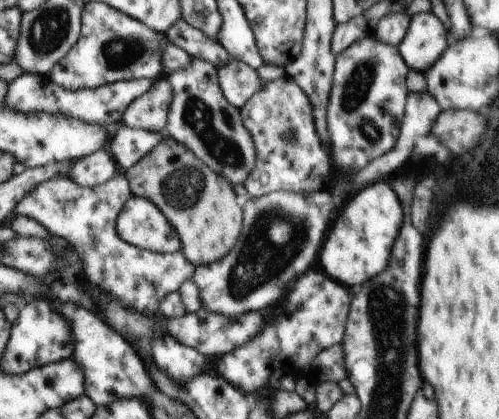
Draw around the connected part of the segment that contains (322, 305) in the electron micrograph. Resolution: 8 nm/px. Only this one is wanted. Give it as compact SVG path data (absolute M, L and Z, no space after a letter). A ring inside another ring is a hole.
M309 270L297 280L283 312L275 312L255 338L223 355L217 362L219 376L231 382L234 389L256 396L258 390L267 386L273 372L285 368L287 364L297 366L302 372L317 355L342 342L352 297L353 291L343 284Z

